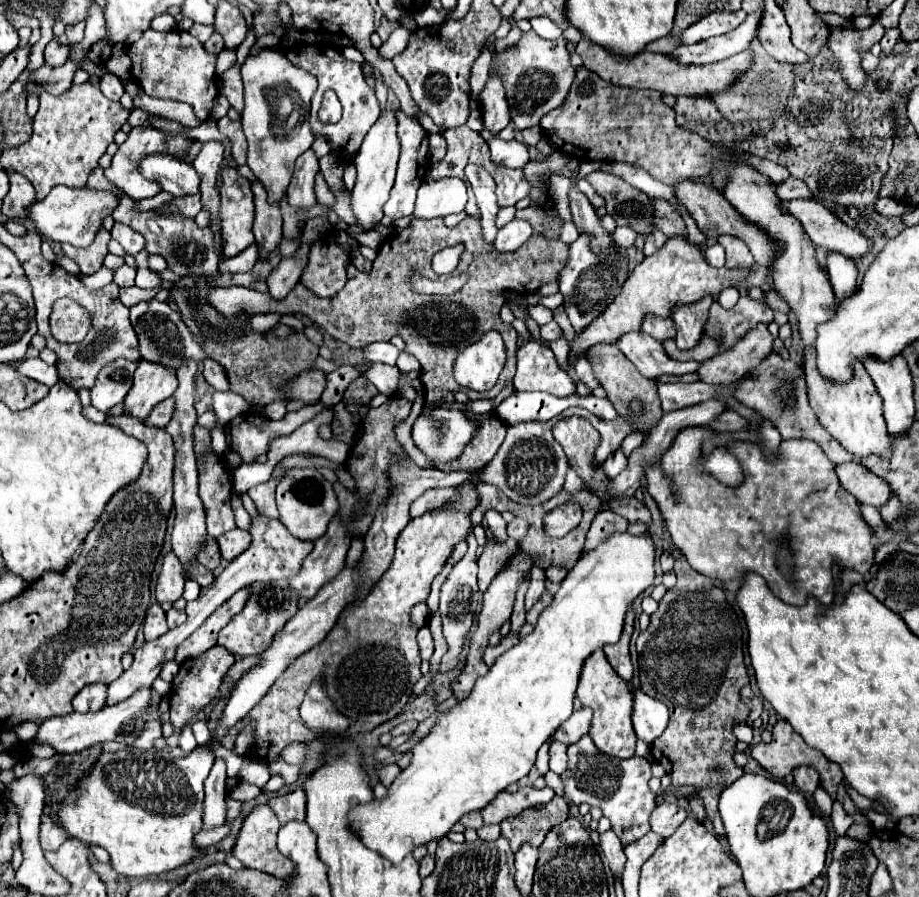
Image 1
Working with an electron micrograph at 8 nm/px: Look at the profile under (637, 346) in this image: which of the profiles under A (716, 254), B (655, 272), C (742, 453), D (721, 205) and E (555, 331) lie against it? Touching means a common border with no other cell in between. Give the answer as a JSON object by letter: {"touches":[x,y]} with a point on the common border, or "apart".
{"A":"apart","B":{"touches":[627,332]},"C":"apart","D":"apart","E":"apart"}

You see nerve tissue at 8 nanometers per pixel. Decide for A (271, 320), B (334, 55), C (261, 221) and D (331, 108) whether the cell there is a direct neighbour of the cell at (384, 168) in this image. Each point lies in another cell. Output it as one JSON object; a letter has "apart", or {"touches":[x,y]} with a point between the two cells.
{"A":"apart","B":{"touches":[364,136]},"C":"apart","D":"apart"}

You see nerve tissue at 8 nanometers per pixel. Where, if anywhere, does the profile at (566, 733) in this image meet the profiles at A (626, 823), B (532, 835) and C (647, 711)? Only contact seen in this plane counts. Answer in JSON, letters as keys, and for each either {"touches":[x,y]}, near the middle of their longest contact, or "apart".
{"A":{"touches":[578,739]},"B":"apart","C":"apart"}

